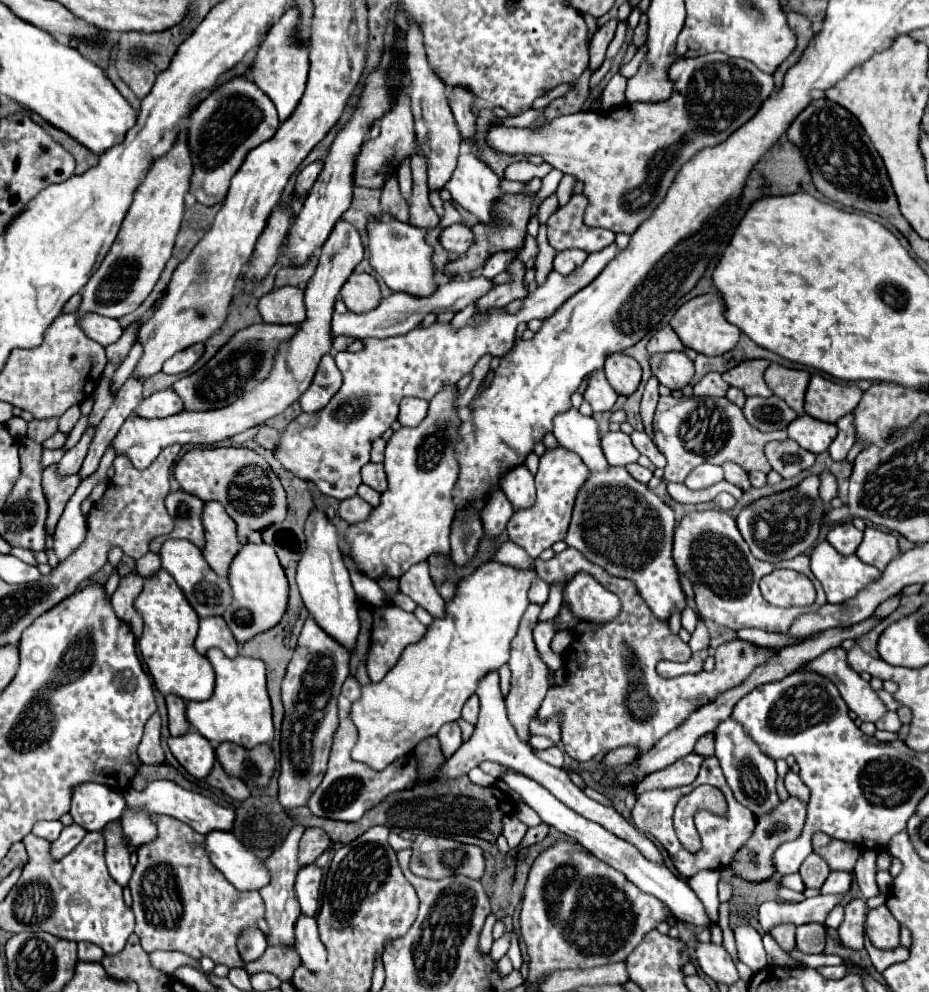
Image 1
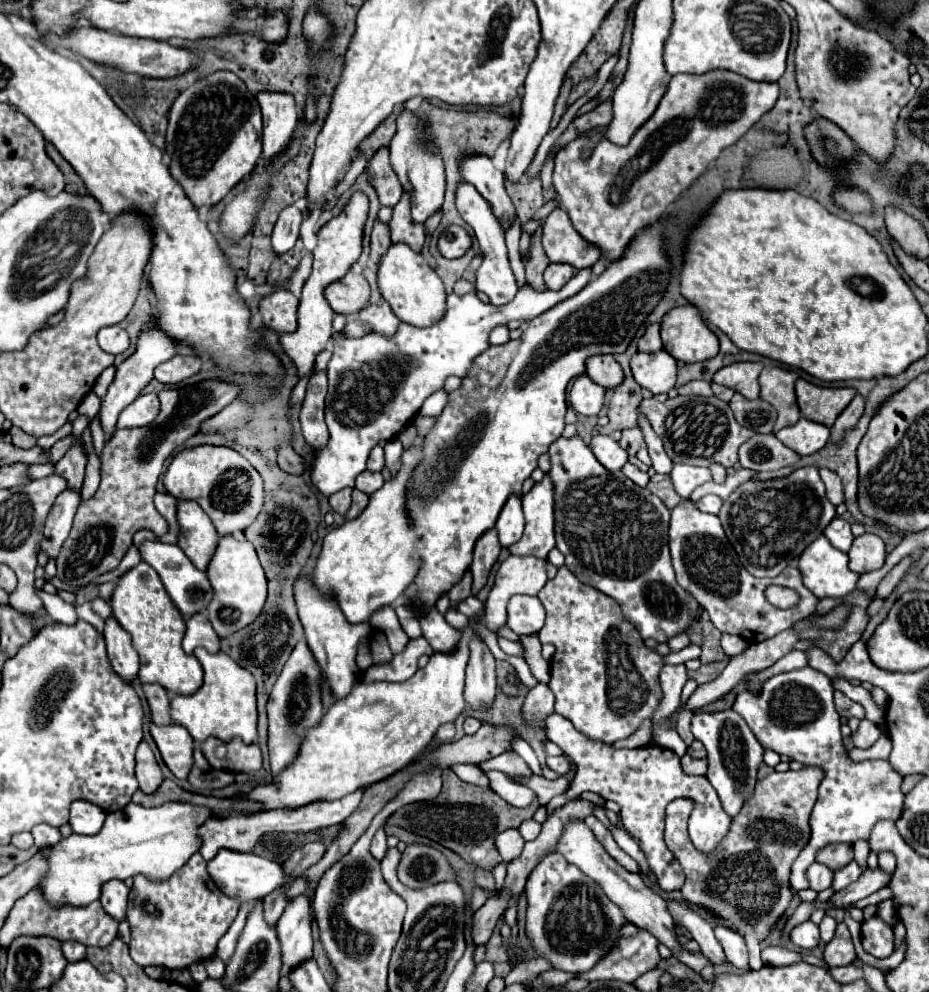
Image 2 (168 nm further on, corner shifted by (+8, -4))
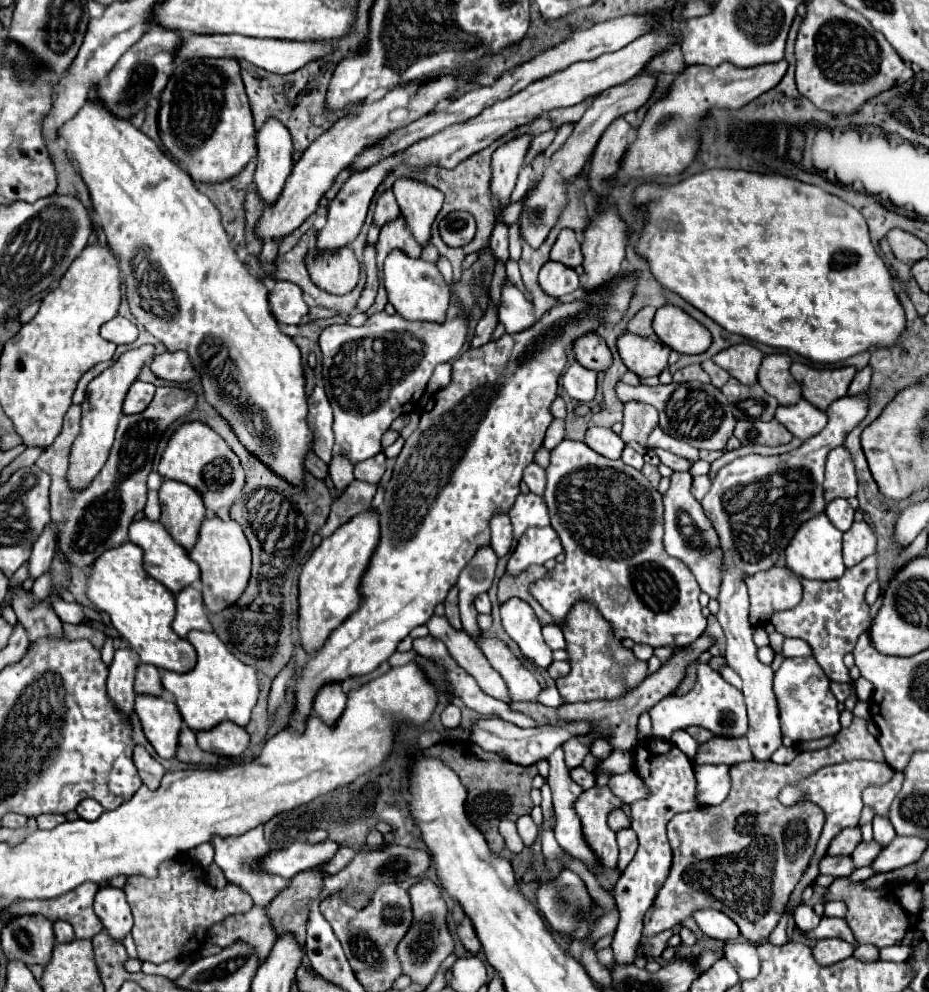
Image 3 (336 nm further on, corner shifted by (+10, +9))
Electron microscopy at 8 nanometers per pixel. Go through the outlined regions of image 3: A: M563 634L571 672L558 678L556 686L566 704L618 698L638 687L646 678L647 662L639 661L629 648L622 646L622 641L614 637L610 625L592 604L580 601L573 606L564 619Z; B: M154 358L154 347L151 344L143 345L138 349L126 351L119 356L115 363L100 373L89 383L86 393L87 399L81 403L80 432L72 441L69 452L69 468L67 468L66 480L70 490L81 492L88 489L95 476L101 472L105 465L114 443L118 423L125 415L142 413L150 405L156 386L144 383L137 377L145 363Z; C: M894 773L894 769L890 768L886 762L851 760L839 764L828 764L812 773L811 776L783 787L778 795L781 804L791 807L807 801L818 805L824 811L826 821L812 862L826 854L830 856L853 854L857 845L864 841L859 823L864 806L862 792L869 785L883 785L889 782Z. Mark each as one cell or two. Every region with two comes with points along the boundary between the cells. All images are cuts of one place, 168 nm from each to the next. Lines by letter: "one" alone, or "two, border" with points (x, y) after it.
A: one
B: two, border (137, 378), (130, 385), (124, 396), (121, 405), (123, 413)
C: two, border (859, 826), (843, 828), (827, 845), (826, 853)

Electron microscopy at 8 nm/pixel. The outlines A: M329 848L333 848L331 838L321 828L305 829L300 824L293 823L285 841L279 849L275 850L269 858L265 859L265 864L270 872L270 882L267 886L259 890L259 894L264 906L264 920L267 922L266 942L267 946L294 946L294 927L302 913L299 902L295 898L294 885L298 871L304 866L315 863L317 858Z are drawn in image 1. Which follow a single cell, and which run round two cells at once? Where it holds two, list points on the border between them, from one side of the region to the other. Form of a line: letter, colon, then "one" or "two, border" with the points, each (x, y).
A: two, border (305, 829), (298, 841), (297, 863), (300, 868)

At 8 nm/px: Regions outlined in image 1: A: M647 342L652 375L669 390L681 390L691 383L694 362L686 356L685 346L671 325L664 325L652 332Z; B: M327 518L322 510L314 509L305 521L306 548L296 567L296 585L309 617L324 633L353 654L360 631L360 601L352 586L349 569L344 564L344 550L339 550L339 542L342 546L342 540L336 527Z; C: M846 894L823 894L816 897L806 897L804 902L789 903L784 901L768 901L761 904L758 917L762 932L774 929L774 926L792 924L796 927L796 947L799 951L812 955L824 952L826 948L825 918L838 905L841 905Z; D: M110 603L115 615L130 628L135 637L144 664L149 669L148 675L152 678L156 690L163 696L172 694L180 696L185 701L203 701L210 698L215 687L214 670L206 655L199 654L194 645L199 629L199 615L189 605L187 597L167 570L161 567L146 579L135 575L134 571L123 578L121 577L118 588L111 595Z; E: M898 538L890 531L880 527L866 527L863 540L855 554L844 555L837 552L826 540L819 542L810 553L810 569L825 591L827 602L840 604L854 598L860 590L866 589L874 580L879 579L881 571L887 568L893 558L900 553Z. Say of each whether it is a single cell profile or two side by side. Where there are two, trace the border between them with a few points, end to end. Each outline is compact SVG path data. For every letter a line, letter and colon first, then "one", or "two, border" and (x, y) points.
A: two, border (683, 351), (672, 350), (652, 353), (650, 355)
B: one
C: two, border (823, 923), (810, 921), (795, 926)
D: two, border (144, 579), (140, 591), (132, 604), (142, 620), (142, 630), (138, 641)
E: two, border (854, 554), (866, 563), (874, 565), (880, 571)

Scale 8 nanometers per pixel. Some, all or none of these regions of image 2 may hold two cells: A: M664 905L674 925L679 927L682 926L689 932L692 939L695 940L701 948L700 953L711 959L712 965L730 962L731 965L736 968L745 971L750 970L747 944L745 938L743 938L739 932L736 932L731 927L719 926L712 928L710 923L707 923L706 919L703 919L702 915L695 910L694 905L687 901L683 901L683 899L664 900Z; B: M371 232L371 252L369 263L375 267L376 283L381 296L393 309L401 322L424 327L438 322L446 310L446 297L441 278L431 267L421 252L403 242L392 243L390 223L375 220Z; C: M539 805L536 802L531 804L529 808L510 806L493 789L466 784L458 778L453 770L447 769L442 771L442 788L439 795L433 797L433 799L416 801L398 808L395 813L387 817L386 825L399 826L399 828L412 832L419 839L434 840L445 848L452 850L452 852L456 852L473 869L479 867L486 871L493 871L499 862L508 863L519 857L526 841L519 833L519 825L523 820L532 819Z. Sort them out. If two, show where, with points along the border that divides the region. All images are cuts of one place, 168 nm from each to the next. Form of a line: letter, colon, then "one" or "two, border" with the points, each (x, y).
A: two, border (714, 928), (714, 936), (722, 947), (726, 961)
B: two, border (392, 243), (381, 255), (374, 266)
C: two, border (518, 829), (507, 828), (495, 838), (494, 845), (502, 861)

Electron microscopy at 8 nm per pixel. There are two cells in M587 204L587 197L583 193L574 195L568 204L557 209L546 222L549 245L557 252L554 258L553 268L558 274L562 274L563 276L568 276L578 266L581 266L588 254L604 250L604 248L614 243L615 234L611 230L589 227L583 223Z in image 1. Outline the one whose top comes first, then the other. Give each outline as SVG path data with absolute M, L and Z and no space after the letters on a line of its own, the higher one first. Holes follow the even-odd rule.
M583 193L574 195L568 204L557 209L547 220L547 238L556 252L578 249L591 254L614 243L615 234L611 230L589 227L583 223L587 204Z
M562 250L562 252L557 252L557 255L554 258L553 268L558 274L568 276L578 268L578 266L581 266L581 264L585 262L587 256L588 254L583 252L583 250Z

